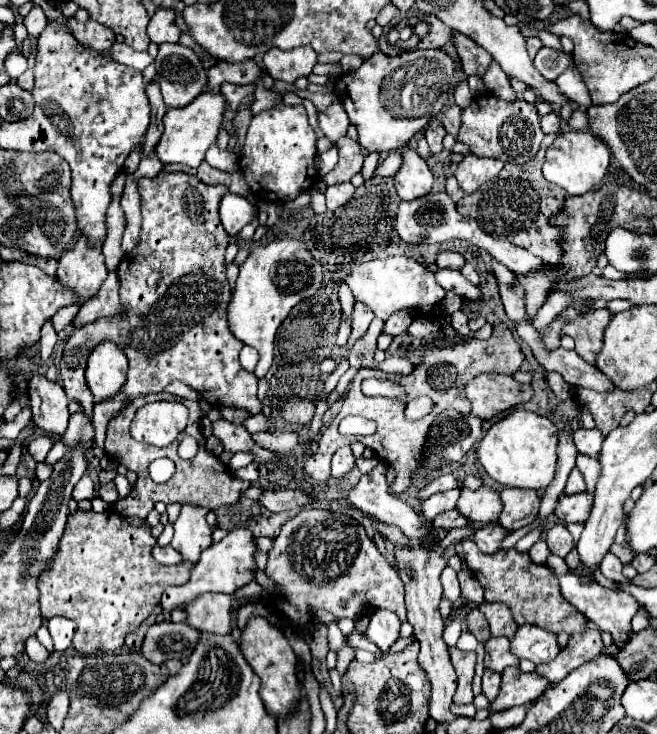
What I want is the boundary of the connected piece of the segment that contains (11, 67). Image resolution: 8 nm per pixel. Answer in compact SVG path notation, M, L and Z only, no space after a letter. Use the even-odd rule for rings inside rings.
M18 26L18 30L16 30L16 48L4 60L4 72L12 78L12 82L26 70L26 56L24 56L24 50L22 50L24 38L26 38L26 30L24 30L24 26Z

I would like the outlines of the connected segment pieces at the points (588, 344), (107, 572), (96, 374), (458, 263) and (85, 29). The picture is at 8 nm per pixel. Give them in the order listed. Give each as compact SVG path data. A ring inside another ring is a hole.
M602 308L602 310L592 310L592 314L586 314L584 318L572 322L570 326L564 326L564 334L574 338L576 352L588 364L594 364L594 358L600 352L604 326L610 322L610 318L612 314L606 308Z
M76 510L68 514L66 530L60 538L60 548L48 562L48 566L38 576L40 590L40 610L42 618L50 620L52 616L66 616L78 624L74 650L84 656L92 654L108 654L120 650L124 638L134 632L158 606L164 588L180 586L190 578L188 566L162 566L154 560L152 548L156 546L156 538L152 536L152 526L146 522L142 526L132 526L118 512L106 510L96 514L94 510Z
M102 340L88 356L86 382L96 400L106 400L114 396L124 384L128 370L128 358L112 342Z
M440 252L436 256L436 264L440 268L450 268L450 270L460 270L466 264L466 258L458 252Z
M70 18L70 30L78 42L82 42L84 46L88 46L96 52L104 52L114 44L114 32L108 30L106 26L100 26L94 20L80 24L74 18Z

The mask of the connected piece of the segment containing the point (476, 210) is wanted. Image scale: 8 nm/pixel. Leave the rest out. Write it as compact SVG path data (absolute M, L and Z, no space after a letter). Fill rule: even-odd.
M556 134L544 136L544 142L538 154L530 162L522 166L506 164L494 180L486 182L484 186L480 186L480 190L476 190L476 194L464 196L456 204L460 214L464 218L474 218L486 234L494 238L504 238L520 248L526 248L528 252L544 258L548 264L558 264L564 254L562 230L560 226L552 226L550 218L560 214L560 210L564 208L566 194L564 190L560 190L560 186L550 184L542 176L542 160L544 160L546 148L554 142L554 138Z

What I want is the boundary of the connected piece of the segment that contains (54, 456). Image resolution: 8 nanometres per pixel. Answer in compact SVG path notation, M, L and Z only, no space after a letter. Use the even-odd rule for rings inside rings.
M59 439L56 441L56 443L46 456L44 462L46 462L47 464L54 464L70 451L70 447L65 445L63 441Z

